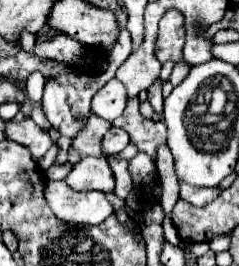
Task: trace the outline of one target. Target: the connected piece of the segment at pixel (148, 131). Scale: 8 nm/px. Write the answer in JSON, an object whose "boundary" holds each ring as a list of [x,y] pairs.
{"boundary":[[[130,98],[124,114],[116,118],[114,124],[118,128],[124,128],[130,134],[130,140],[138,146],[138,150],[144,150],[150,156],[156,156],[158,146],[166,142],[166,126],[162,120],[160,122],[146,120],[138,108],[140,108],[140,100]]]}

